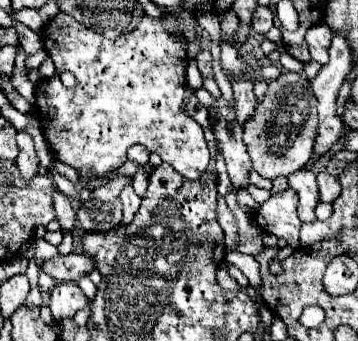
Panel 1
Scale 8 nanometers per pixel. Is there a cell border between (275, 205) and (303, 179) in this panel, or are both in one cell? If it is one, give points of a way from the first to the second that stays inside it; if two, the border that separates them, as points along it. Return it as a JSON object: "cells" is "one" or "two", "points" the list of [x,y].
{"cells":"two","points":[[290,188],[298,195],[297,213],[303,223]]}

